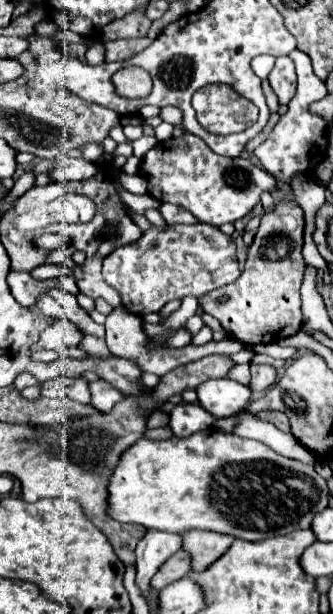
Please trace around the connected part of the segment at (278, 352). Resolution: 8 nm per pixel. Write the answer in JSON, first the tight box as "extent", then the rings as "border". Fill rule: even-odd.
{"extent":[253,342,298,359],"border":[[[270,342],[267,344],[258,344],[257,346],[253,346],[253,350],[255,353],[264,353],[268,355],[272,355],[272,357],[277,359],[290,359],[295,353],[297,353],[298,349],[293,347],[284,347],[279,345],[277,342]]]}

